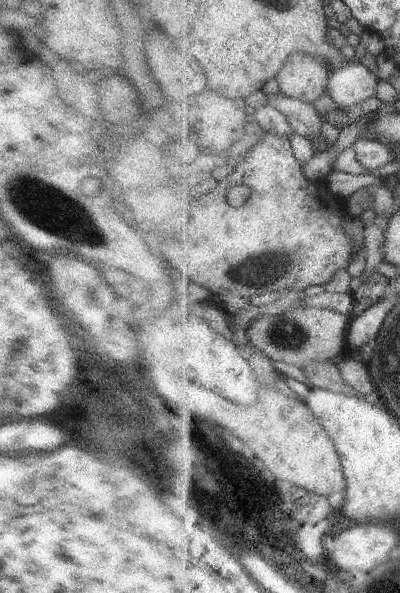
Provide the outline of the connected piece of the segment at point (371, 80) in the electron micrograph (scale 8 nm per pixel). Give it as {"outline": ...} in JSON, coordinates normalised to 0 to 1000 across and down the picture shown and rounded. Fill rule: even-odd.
{"outline":[[[898,105],[870,106],[830,120],[823,155],[838,172],[863,180],[900,175],[945,159],[950,132],[930,115]]]}

